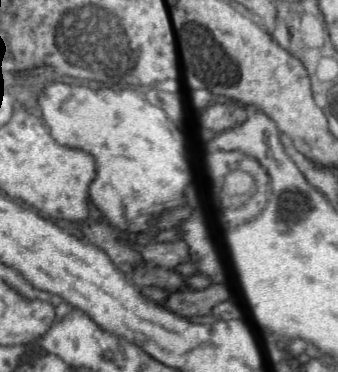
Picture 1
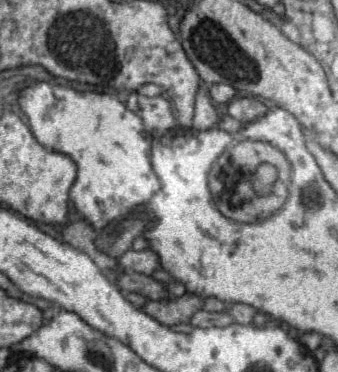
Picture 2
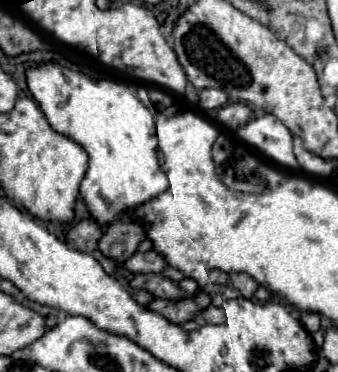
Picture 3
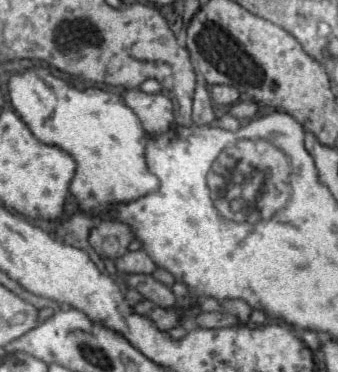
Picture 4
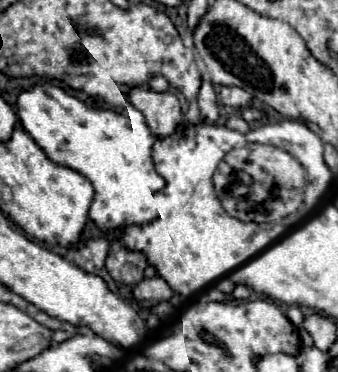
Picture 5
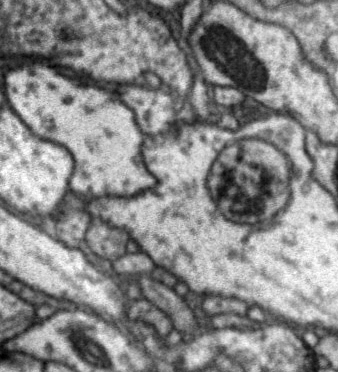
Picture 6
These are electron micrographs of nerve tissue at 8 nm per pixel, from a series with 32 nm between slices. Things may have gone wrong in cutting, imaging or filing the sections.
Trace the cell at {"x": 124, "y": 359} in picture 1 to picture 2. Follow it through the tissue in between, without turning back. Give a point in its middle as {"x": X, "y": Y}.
{"x": 66, "y": 342}

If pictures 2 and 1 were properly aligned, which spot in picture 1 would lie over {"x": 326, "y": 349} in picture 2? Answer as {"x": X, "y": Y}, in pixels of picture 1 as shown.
{"x": 312, "y": 353}

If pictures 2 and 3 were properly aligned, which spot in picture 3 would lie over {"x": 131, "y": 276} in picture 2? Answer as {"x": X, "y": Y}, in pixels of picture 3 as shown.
{"x": 139, "y": 277}

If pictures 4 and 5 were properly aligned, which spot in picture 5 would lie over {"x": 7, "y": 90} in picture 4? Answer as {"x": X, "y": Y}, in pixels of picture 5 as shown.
{"x": 19, "y": 110}

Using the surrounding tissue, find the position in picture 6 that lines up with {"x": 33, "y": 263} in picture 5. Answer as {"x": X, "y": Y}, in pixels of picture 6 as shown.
{"x": 14, "y": 236}

